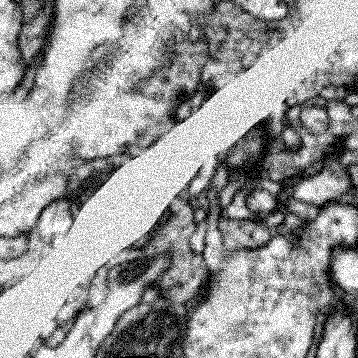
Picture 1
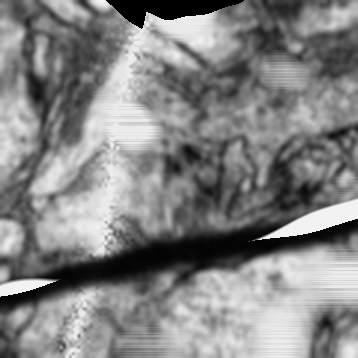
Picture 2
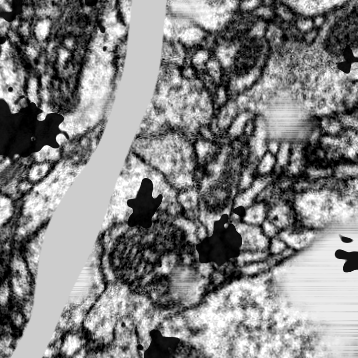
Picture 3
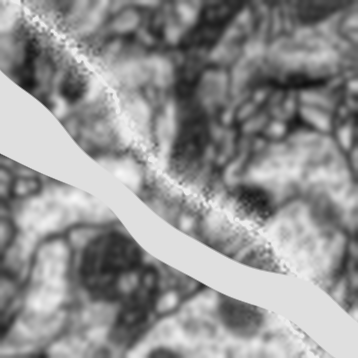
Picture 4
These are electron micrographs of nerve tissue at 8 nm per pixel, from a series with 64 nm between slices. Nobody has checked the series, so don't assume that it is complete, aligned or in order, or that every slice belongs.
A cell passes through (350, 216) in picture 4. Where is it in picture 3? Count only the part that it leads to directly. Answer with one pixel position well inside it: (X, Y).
(355, 209)

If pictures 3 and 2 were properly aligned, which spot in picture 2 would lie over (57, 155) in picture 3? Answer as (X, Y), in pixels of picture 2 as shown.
(55, 187)

